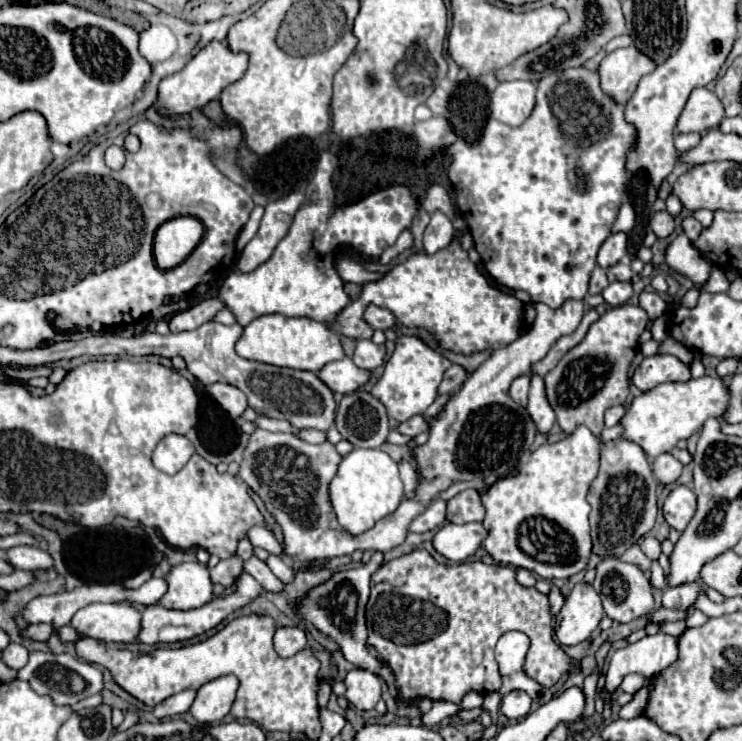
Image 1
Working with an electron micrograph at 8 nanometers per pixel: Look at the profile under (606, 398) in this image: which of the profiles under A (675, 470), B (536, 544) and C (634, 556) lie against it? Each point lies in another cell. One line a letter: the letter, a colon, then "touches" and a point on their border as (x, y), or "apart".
A: apart
B: touches (583, 425)
C: apart

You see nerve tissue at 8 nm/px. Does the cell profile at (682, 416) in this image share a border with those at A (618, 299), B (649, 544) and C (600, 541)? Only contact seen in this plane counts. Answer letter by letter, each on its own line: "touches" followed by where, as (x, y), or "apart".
A: apart
B: apart
C: touches (637, 445)

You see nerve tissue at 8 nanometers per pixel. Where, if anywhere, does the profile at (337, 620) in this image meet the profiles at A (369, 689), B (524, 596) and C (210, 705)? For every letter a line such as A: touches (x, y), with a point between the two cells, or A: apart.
A: touches (369, 671)
B: touches (395, 677)
C: apart

